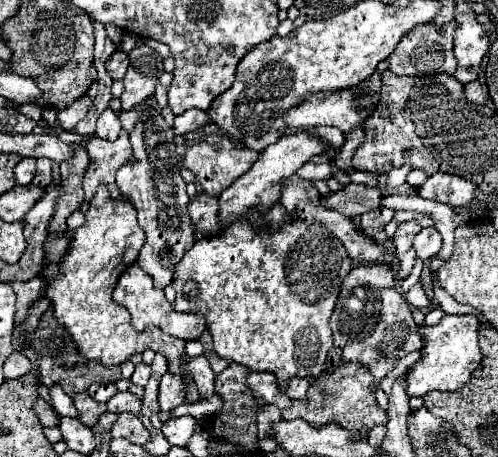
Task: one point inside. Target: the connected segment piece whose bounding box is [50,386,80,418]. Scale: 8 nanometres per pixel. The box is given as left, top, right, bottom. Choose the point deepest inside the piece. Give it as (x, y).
(61, 401)

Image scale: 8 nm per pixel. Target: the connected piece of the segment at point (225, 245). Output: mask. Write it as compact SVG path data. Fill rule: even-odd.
M236 220L216 236L204 236L184 254L174 270L176 288L174 310L206 316L214 338L214 352L220 358L234 360L256 372L272 372L280 388L290 378L318 378L332 348L332 330L328 320L340 294L340 286L352 264L338 240L319 224L306 227L293 220L270 234L267 228L254 228L246 220Z

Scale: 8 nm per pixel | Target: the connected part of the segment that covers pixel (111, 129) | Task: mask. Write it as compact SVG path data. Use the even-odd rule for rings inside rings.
M110 108L104 110L98 118L98 124L96 124L96 136L104 138L104 140L116 140L120 130L122 130L122 126L120 126L118 114Z

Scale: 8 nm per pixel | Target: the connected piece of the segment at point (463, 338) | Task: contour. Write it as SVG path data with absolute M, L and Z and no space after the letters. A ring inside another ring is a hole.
M444 314L436 326L420 328L422 334L422 358L412 364L406 374L408 396L424 396L432 390L454 390L470 380L470 374L478 368L482 352L478 346L478 318L476 316L450 316Z

